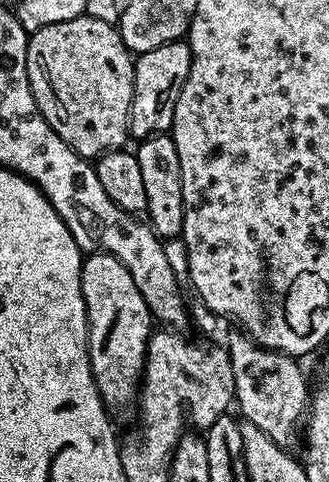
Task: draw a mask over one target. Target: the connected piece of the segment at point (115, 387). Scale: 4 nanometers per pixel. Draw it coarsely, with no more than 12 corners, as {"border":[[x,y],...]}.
{"border":[[82,260],[86,344],[107,408],[138,398],[152,316],[132,273]]}

